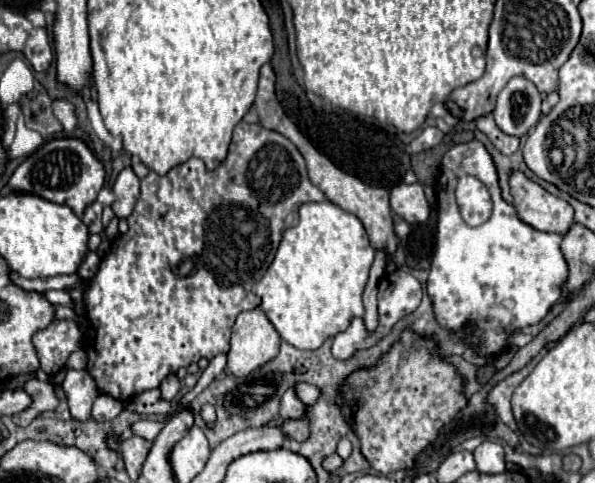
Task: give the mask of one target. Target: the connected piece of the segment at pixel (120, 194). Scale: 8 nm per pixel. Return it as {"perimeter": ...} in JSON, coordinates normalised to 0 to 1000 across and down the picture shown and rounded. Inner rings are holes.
{"perimeter":[[[218,346],[198,362],[192,379],[192,400],[195,400],[195,416],[188,420],[188,437],[195,441],[198,453],[212,453],[222,441],[235,400],[235,375]]]}

